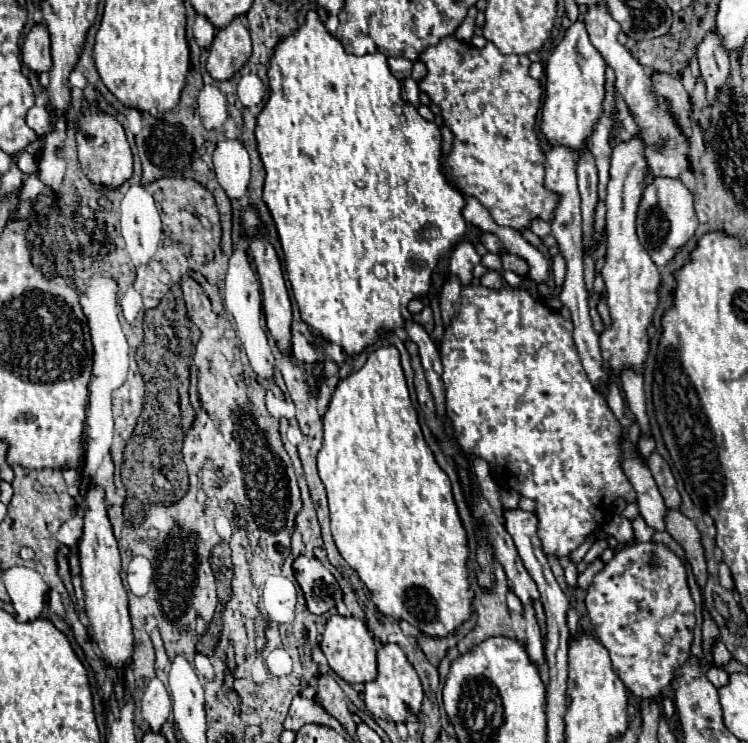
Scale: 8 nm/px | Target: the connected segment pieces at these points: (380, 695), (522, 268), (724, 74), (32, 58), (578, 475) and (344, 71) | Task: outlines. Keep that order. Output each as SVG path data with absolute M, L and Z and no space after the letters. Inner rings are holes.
M385 644L377 652L377 668L379 676L373 682L365 684L365 706L375 718L383 718L387 722L415 722L419 720L421 702L423 702L423 688L419 676L411 662L405 658L403 650L397 644Z
M503 250L501 252L501 262L503 262L503 266L501 266L503 270L511 270L511 272L515 272L521 278L527 278L529 276L529 264L521 256L515 256L515 254Z
M717 30L705 34L703 42L697 48L697 58L701 66L701 76L707 84L707 98L711 100L729 78L729 52L725 50L723 38Z
M39 22L31 28L31 32L27 32L23 48L23 62L35 70L35 72L45 72L51 70L53 62L51 62L51 42L49 42L49 32L47 32L47 24Z
M465 286L463 292L461 292L461 308L459 308L459 314L457 314L455 318L451 318L451 324L445 328L445 336L443 336L441 346L439 346L441 362L443 362L443 368L445 368L445 372L443 372L443 386L445 386L445 390L447 390L447 392L445 392L445 396L447 396L447 416L449 416L451 422L453 422L453 430L455 430L455 440L457 440L457 444L459 444L467 454L475 454L475 456L481 456L483 460L487 460L489 466L491 466L491 472L495 474L495 478L499 480L501 486L511 488L511 490L517 490L521 496L533 498L533 500L537 502L539 538L541 538L541 542L543 542L545 554L553 554L553 556L565 556L565 554L573 552L577 546L581 546L581 542L583 542L583 538L585 538L587 534L591 534L593 530L601 528L601 526L607 522L607 518L609 518L609 514L611 514L611 508L613 508L613 502L615 502L617 496L623 496L627 502L633 502L633 500L635 500L635 496L633 496L633 486L629 484L627 476L621 472L621 448L617 448L619 436L621 436L621 424L617 422L617 418L615 418L613 412L609 410L609 406L607 406L607 402L605 402L605 396L601 396L599 392L595 392L593 384L589 384L589 378L587 378L587 374L585 374L585 370L583 370L583 366L581 366L581 360L579 360L579 356L577 356L577 348L575 348L575 344L573 344L573 332L571 332L571 330L573 330L573 324L571 324L569 320L565 320L563 316L559 316L559 312L551 312L541 300L533 298L533 296L531 296L527 290L523 290L523 288L499 288L499 290L493 290L493 288L485 288L485 286Z
M307 12L305 24L289 38L281 40L275 48L275 54L271 58L269 68L269 88L271 96L257 116L257 150L261 154L261 160L265 164L265 188L263 188L263 200L267 202L271 216L275 220L279 240L285 254L285 270L287 278L291 282L293 298L299 306L301 318L305 324L315 328L327 342L337 344L343 348L345 354L357 356L361 354L369 344L375 344L383 336L391 334L395 328L403 328L405 322L413 320L411 312L407 310L409 300L425 296L431 286L431 274L437 266L437 260L449 252L451 246L455 246L467 230L467 224L463 220L461 208L465 206L463 194L457 192L447 178L441 174L441 132L435 122L429 122L419 116L417 108L401 98L401 84L399 80L389 72L387 58L381 52L355 56L343 50L341 42L333 38L323 22L319 20L317 12ZM383 266L385 276L379 278L375 268Z

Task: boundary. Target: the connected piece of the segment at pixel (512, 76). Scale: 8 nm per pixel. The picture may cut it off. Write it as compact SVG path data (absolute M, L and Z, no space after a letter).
M447 36L439 44L429 46L419 60L427 66L427 76L419 82L419 88L441 108L445 126L449 126L455 134L453 150L445 160L455 186L463 194L475 196L499 226L523 232L529 230L531 220L535 218L551 222L559 196L545 188L545 154L537 134L537 114L543 100L543 88L539 80L529 76L531 60L527 56L501 54L493 42L487 42L483 48L475 48L455 36Z

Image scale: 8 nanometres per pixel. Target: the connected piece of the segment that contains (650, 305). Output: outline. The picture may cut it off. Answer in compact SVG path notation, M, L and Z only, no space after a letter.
M633 134L629 140L617 142L611 154L611 178L607 184L607 252L605 252L605 264L601 270L601 276L605 280L607 288L607 304L611 312L611 328L601 332L601 352L605 356L605 370L615 370L615 376L619 376L621 368L635 366L641 368L647 350L647 326L653 320L653 310L657 306L657 288L659 288L659 270L645 252L645 248L639 244L635 234L635 212L637 204L641 200L641 192L645 188L645 142L641 136Z

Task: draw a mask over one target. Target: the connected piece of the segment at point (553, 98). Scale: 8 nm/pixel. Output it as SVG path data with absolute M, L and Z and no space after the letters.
M581 20L573 22L559 46L549 56L545 66L545 102L543 102L543 124L541 132L547 136L549 144L565 144L573 150L581 150L591 130L601 114L601 102L605 96L605 60L593 48L587 28Z

